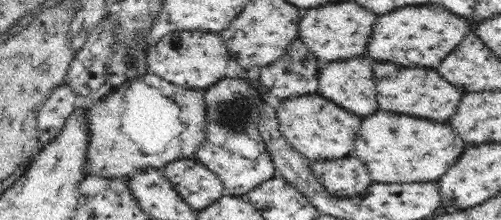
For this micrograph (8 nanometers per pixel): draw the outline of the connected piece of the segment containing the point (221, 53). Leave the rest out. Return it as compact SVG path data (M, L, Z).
M175 30L148 48L147 68L161 78L189 89L204 89L219 82L225 76L229 62L229 50L219 34L209 34L201 30Z

